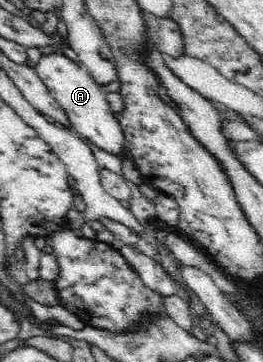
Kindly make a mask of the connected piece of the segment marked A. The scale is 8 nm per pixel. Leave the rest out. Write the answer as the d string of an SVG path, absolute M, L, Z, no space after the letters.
M61 52L45 54L37 63L36 72L68 115L69 125L76 134L86 138L87 143L95 143L99 149L124 158L126 151L123 128L119 125L119 120L115 119L115 112L107 100L107 94L101 91L101 86L88 71Z

